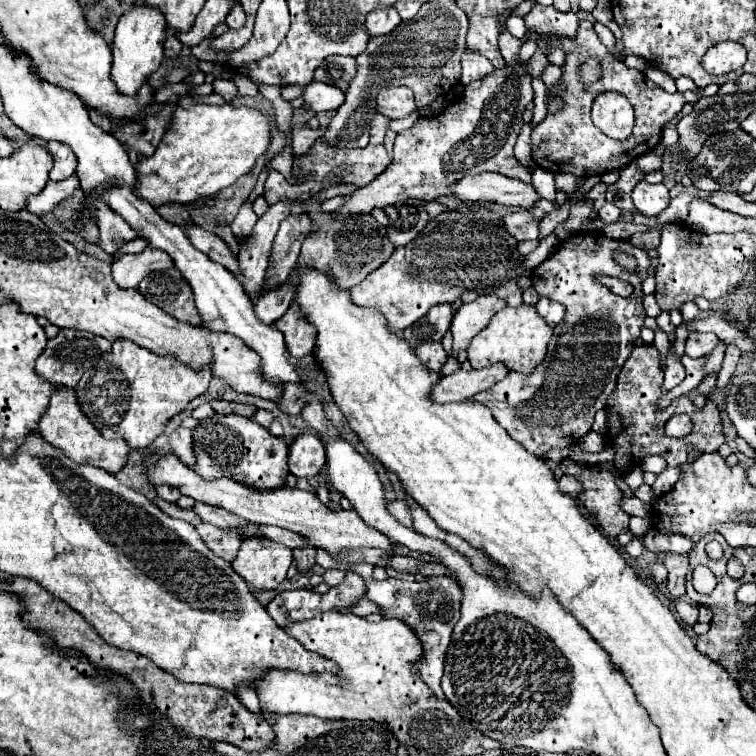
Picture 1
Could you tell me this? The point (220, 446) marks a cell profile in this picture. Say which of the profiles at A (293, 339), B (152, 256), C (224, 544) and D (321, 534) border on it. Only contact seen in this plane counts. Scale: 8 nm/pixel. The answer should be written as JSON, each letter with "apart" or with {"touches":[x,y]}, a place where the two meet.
{"A":"apart","B":"apart","C":"apart","D":{"touches":[234,479]}}

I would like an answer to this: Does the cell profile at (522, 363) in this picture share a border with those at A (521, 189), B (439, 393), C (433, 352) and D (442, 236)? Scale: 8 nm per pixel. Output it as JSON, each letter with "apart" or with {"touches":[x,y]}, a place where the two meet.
{"A":"apart","B":{"touches":[493,363]},"C":"apart","D":{"touches":[514,306]}}

